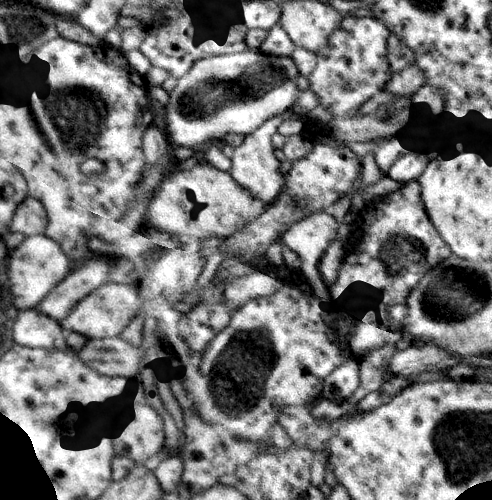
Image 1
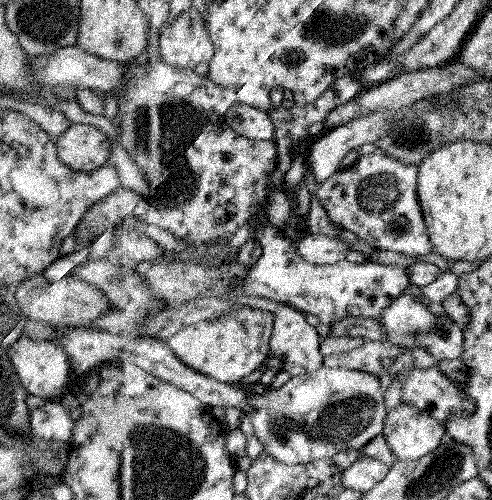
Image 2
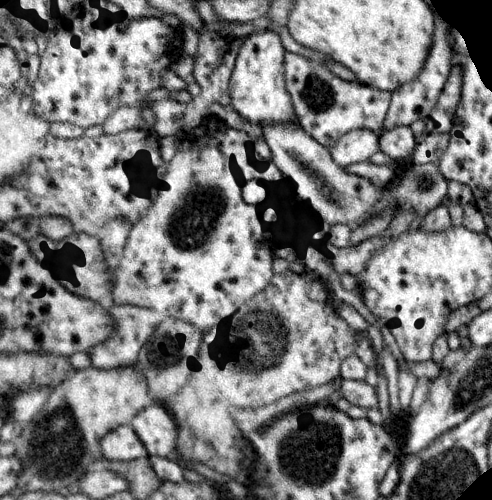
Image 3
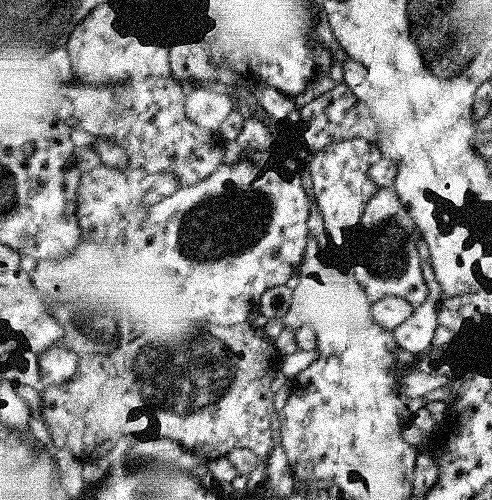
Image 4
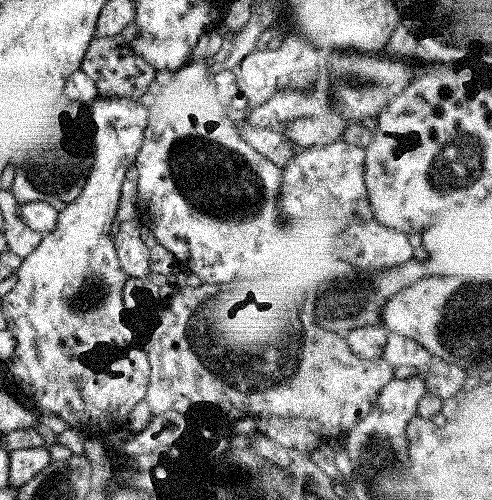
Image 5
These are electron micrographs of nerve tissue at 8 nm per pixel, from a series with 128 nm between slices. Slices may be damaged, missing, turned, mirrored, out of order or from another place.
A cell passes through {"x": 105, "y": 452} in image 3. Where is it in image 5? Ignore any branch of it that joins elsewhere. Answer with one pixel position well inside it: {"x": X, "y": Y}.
{"x": 402, "y": 352}

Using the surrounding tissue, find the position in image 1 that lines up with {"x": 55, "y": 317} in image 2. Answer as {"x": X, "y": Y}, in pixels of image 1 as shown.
{"x": 79, "y": 306}

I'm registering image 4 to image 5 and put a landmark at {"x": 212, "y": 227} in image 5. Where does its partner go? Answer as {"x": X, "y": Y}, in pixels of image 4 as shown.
{"x": 229, "y": 264}

